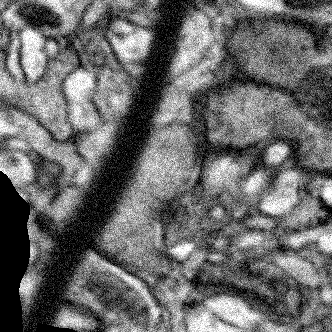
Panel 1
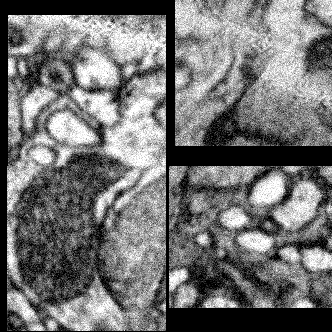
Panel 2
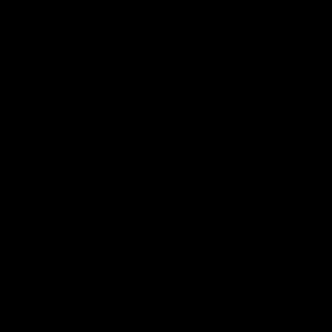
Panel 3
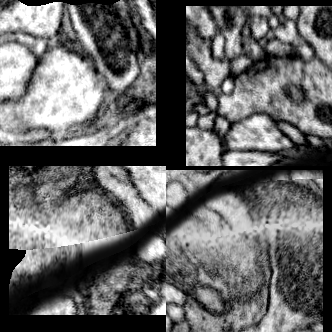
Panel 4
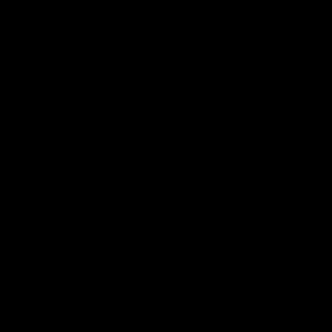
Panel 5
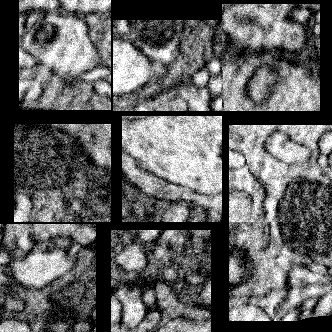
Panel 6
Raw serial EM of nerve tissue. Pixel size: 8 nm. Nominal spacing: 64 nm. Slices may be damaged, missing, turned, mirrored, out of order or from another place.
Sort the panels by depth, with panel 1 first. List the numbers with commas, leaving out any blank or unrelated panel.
1, 2, 4, 6

